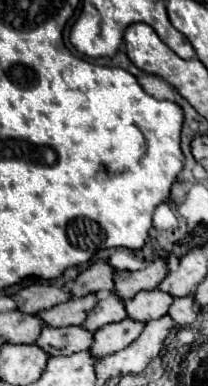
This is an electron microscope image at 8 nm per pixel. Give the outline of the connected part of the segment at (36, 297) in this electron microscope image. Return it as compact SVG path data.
M33 284L23 288L17 294L19 310L27 314L37 314L43 310L49 310L61 302L71 300L71 294L67 294L67 288L59 288L53 284Z

